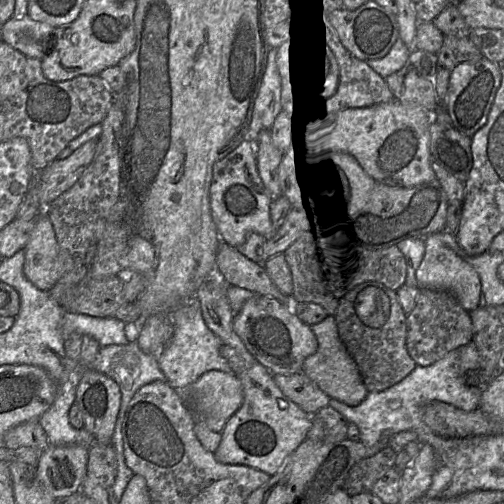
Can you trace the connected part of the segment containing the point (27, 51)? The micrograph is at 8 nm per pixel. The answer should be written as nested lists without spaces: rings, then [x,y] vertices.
[[[28,15],[21,19],[9,19],[2,25],[2,42],[8,44],[23,55],[42,60],[52,48],[54,28],[31,19]]]

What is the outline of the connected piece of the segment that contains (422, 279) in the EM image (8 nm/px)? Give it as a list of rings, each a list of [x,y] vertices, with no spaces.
[[[433,234],[427,235],[425,240],[425,254],[416,270],[416,280],[419,288],[429,287],[451,292],[468,312],[479,307],[482,286],[478,273]]]

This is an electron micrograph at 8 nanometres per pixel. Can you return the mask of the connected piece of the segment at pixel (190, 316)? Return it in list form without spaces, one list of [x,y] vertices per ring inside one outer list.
[[[196,298],[188,299],[172,309],[170,317],[174,326],[174,334],[158,357],[159,367],[170,386],[174,389],[185,388],[210,370],[231,373],[227,360],[220,354],[223,342],[206,325]]]

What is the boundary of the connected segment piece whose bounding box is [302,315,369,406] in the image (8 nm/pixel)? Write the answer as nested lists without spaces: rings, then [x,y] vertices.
[[[327,315],[321,322],[311,325],[318,342],[317,351],[307,357],[302,372],[306,374],[330,398],[336,398],[348,405],[360,404],[368,395],[358,366],[342,342],[334,315]]]

